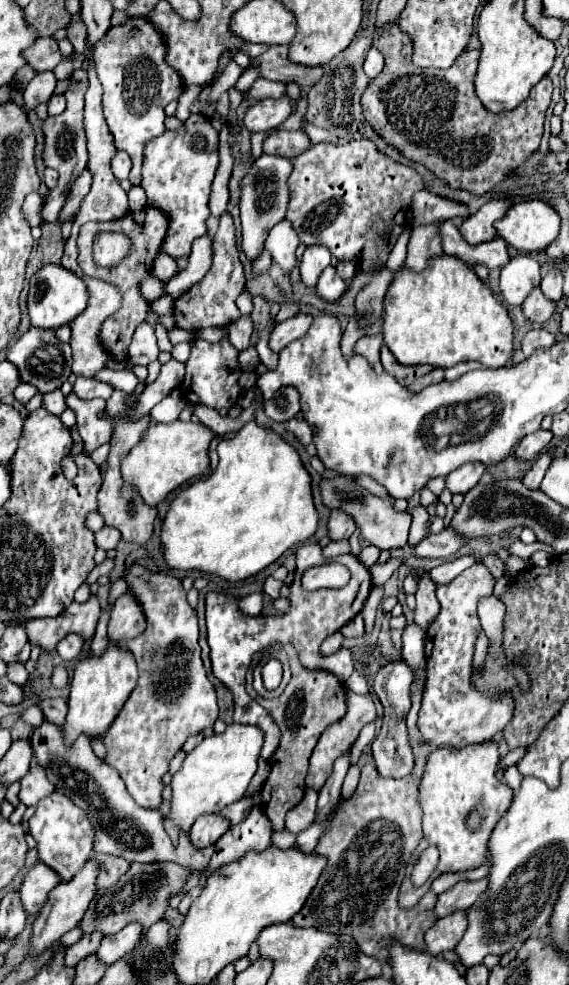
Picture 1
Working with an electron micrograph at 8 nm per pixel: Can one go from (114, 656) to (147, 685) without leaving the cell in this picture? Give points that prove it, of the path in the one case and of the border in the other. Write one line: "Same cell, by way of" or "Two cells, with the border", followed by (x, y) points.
Two cells, with the border (103, 738), (137, 686), (138, 667), (132, 653), (127, 648), (124, 648), (124, 646)

